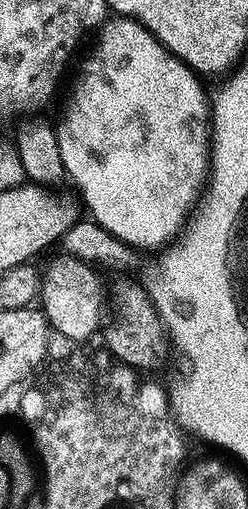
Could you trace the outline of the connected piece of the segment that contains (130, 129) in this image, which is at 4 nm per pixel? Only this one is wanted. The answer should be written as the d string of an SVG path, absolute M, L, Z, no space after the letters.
M115 16L108 19L98 29L99 37L95 40L95 49L83 60L79 68L79 77L75 80L75 89L63 108L63 117L55 128L55 137L61 150L61 162L64 173L79 187L78 195L81 197L81 204L87 208L90 219L100 224L109 234L123 240L136 250L143 248L155 248L159 250L168 242L175 239L183 231L194 207L199 202L199 197L204 191L209 165L211 162L211 125L209 123L209 96L203 93L200 77L192 72L186 64L182 64L171 51L168 50L159 39L135 20L128 16Z

